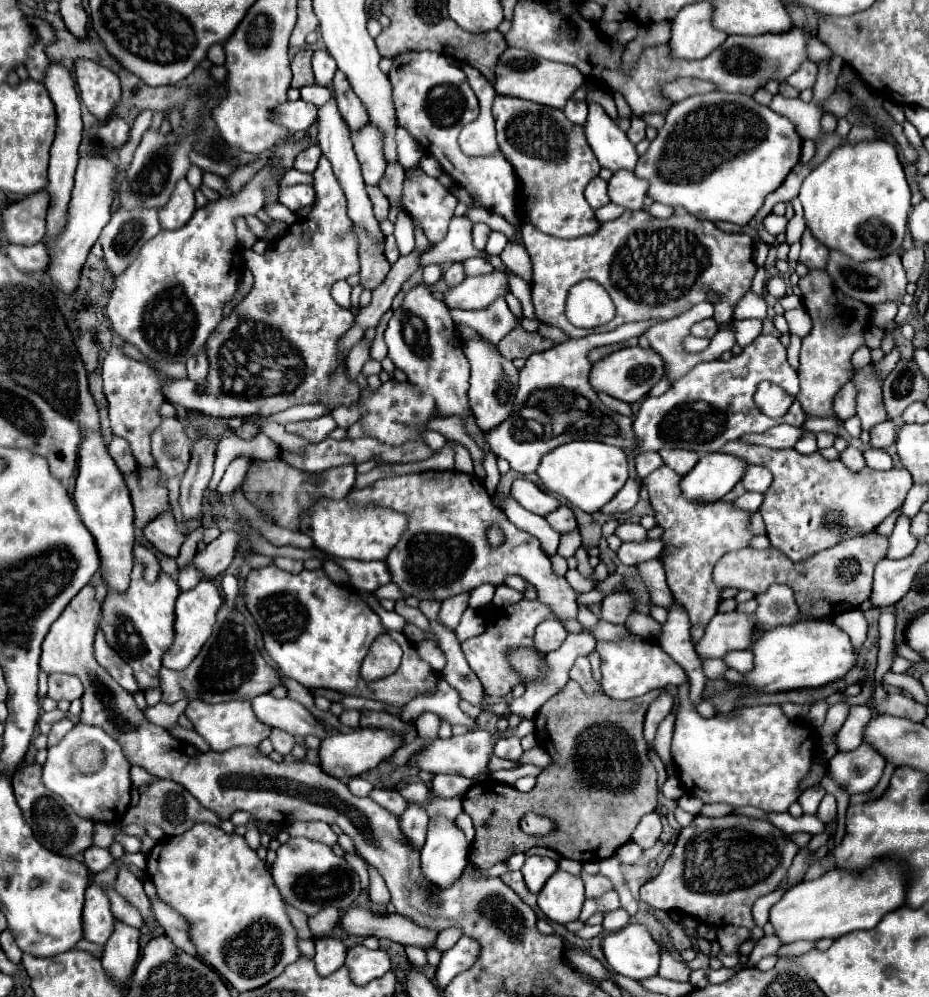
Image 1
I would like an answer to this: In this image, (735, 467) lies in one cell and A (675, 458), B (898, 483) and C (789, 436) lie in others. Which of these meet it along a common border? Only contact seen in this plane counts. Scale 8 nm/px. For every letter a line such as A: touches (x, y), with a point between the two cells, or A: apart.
A: touches (693, 467)
B: touches (735, 457)
C: apart

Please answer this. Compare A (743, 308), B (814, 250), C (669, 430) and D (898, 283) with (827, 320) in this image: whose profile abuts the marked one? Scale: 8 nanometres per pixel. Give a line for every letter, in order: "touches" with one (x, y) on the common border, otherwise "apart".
A: apart
B: touches (816, 268)
C: touches (798, 382)
D: touches (843, 291)

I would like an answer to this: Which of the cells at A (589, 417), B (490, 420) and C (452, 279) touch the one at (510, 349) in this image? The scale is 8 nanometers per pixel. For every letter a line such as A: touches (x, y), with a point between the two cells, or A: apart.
A: touches (540, 351)
B: touches (503, 354)
C: apart

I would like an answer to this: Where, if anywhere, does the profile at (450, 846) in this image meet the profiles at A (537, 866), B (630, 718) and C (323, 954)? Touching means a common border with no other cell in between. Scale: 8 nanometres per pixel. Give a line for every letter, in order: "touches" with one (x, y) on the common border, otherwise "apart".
A: apart
B: touches (468, 853)
C: apart

